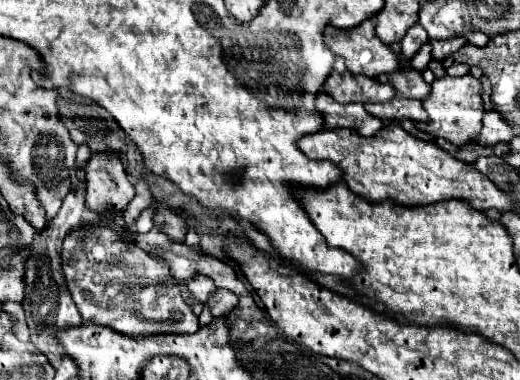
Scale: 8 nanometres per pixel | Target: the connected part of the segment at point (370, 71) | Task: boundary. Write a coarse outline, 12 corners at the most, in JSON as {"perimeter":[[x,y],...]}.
{"perimeter":[[375,21],[347,32],[327,28],[325,44],[351,74],[377,78],[403,68],[377,38]]}

